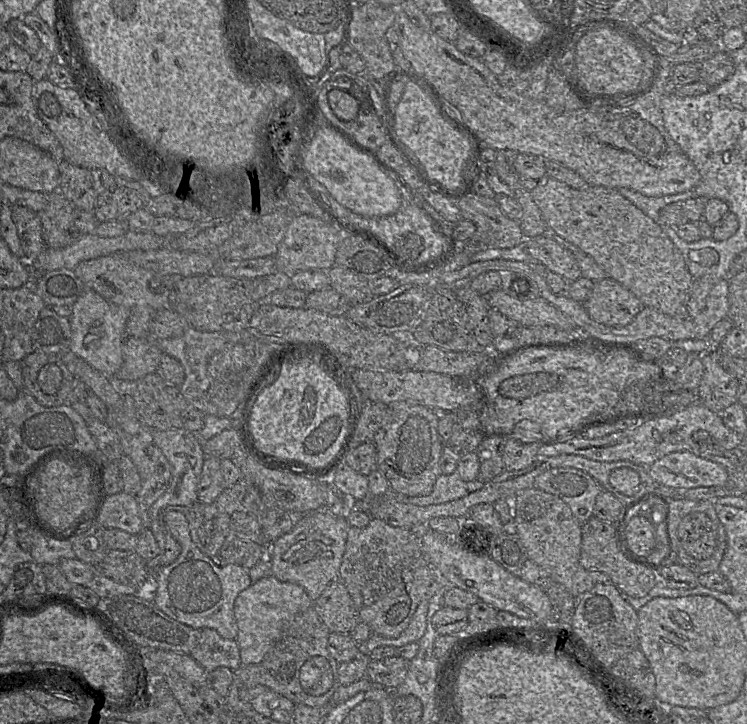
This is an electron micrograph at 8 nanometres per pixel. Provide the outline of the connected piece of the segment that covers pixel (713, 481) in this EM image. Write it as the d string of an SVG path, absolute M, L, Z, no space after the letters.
M688 451L667 454L647 469L655 481L678 490L726 486L729 482L722 465Z

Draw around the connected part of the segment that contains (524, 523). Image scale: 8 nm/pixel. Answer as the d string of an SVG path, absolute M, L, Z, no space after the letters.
M530 487L514 495L511 503L516 536L525 548L527 558L547 572L550 582L562 586L575 598L598 583L610 583L603 572L588 571L580 565L582 525L565 502L555 495Z

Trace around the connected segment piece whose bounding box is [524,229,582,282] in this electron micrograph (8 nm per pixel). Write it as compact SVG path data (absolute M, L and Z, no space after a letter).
M551 231L527 239L527 252L532 259L541 262L548 272L554 272L573 282L582 277L580 267L573 254L551 238Z

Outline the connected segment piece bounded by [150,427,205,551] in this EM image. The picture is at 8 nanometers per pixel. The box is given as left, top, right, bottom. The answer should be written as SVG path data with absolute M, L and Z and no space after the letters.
M183 427L168 430L150 429L154 443L160 448L171 465L171 478L166 491L150 507L150 530L160 551L164 550L164 535L160 528L158 515L163 507L169 505L187 506L197 501L197 489L201 477L205 454L202 440L197 434Z

